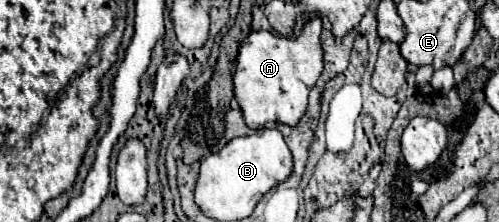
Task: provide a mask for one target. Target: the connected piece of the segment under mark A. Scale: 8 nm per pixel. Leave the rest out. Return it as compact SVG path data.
M309 19L297 35L283 37L269 31L251 31L235 59L235 99L239 101L243 121L251 129L263 129L267 121L297 125L307 107L307 95L321 75L323 49L319 43L321 19Z

